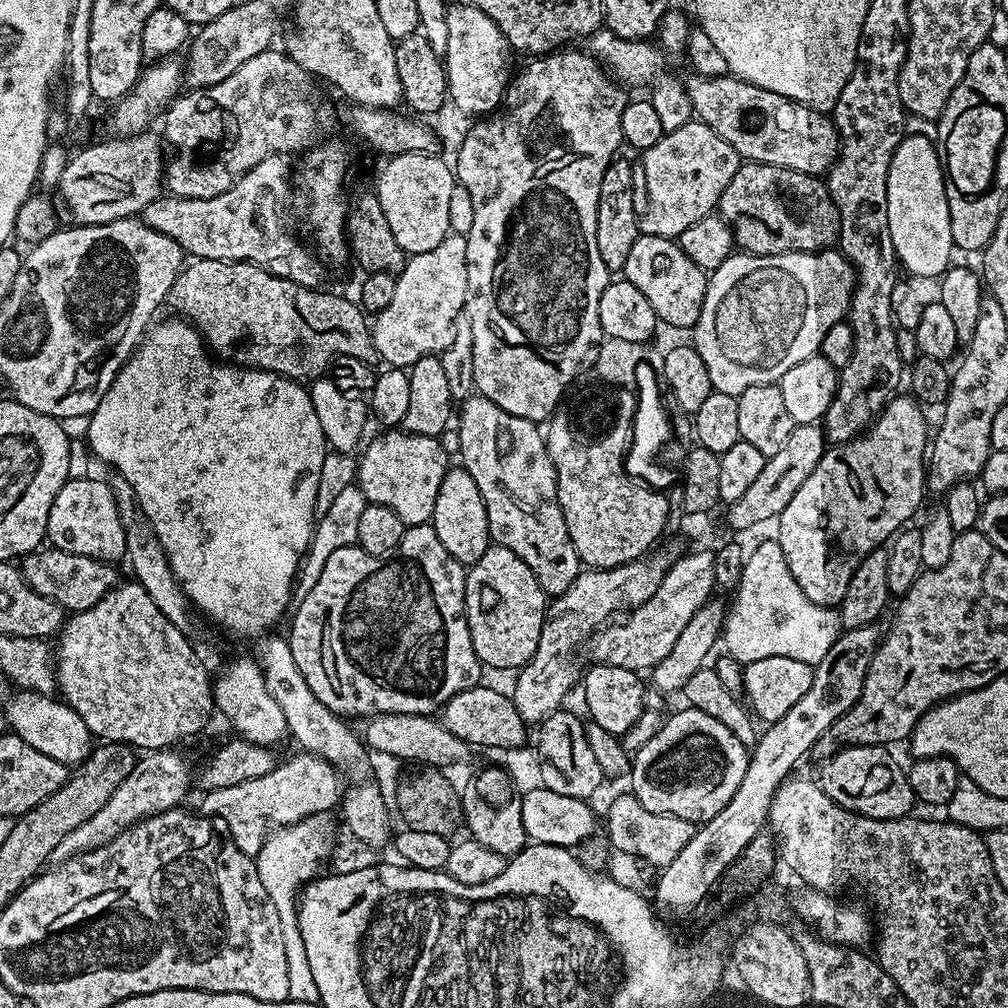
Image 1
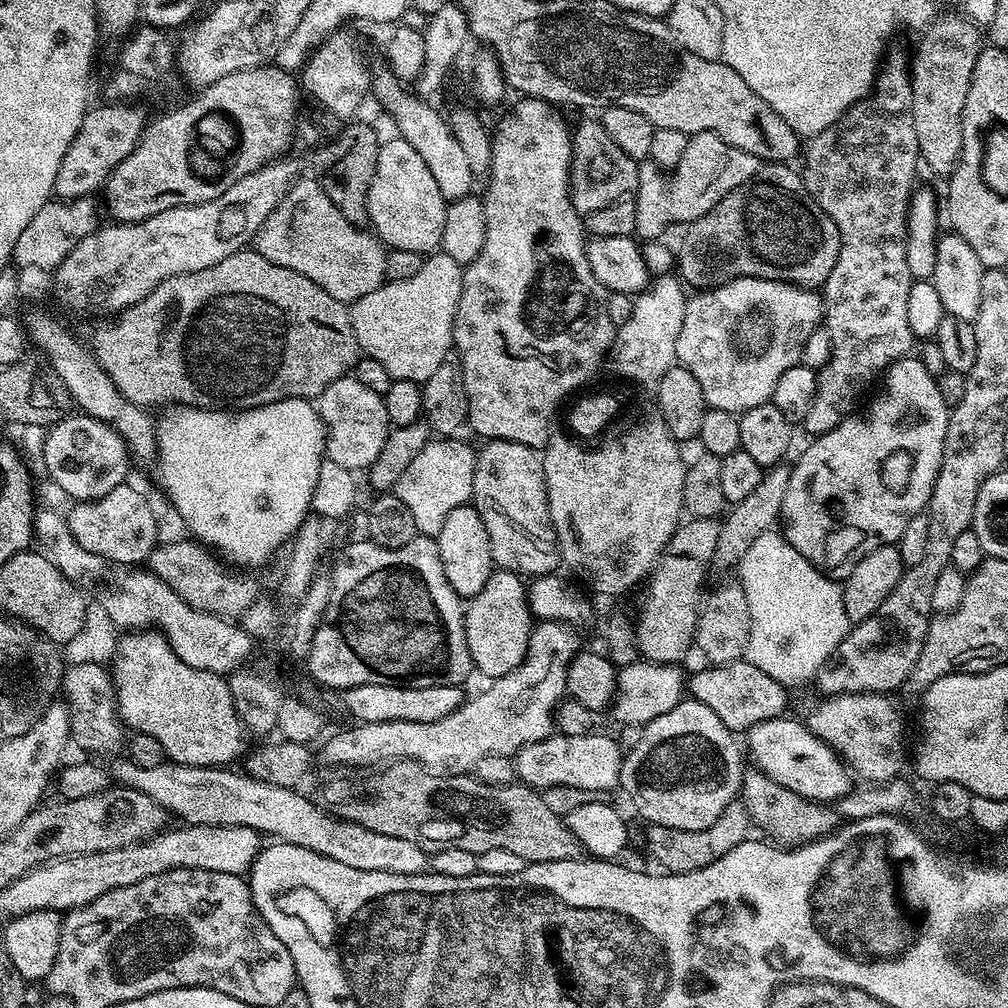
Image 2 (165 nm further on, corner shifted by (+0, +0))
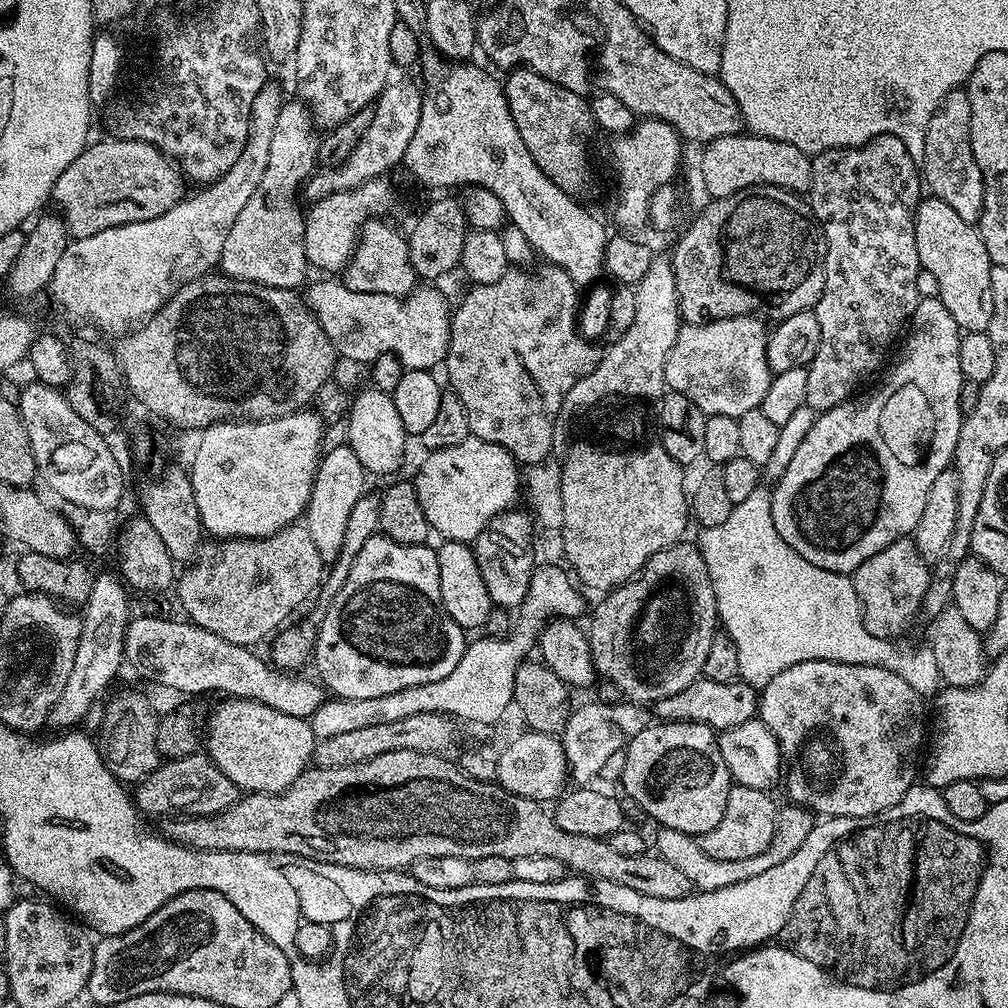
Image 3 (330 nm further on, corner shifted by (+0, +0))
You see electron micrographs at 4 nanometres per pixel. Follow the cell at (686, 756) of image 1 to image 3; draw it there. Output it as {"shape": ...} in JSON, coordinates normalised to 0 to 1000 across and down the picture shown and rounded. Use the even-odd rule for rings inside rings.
{"shape":[[[647,716],[634,728],[623,735],[621,760],[617,781],[619,786],[656,821],[677,823],[681,827],[693,831],[720,808],[720,792],[728,775],[720,756],[716,756],[716,744],[711,727],[699,718],[692,716]]]}

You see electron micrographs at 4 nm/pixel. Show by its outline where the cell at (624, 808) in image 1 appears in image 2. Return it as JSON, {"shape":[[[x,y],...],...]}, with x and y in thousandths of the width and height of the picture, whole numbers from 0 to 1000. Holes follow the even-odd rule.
{"shape":[[[731,792],[723,796],[720,804],[708,815],[708,819],[700,819],[700,823],[669,823],[665,819],[653,819],[643,817],[643,841],[647,844],[647,849],[656,857],[660,866],[688,865],[696,863],[696,859],[704,859],[704,855],[712,855],[716,847],[724,847],[728,839],[732,839],[736,834],[743,832],[744,814],[742,805],[738,795]]]}

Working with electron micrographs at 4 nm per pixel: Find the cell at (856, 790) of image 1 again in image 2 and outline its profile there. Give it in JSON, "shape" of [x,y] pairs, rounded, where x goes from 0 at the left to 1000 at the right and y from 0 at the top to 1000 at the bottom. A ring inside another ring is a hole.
{"shape":[[[771,712],[752,716],[752,720],[742,723],[740,746],[746,749],[745,757],[774,780],[780,780],[793,790],[811,796],[828,796],[839,787],[846,785],[846,767],[840,758],[830,750],[829,745],[815,732],[809,730],[797,717],[783,712]]]}

